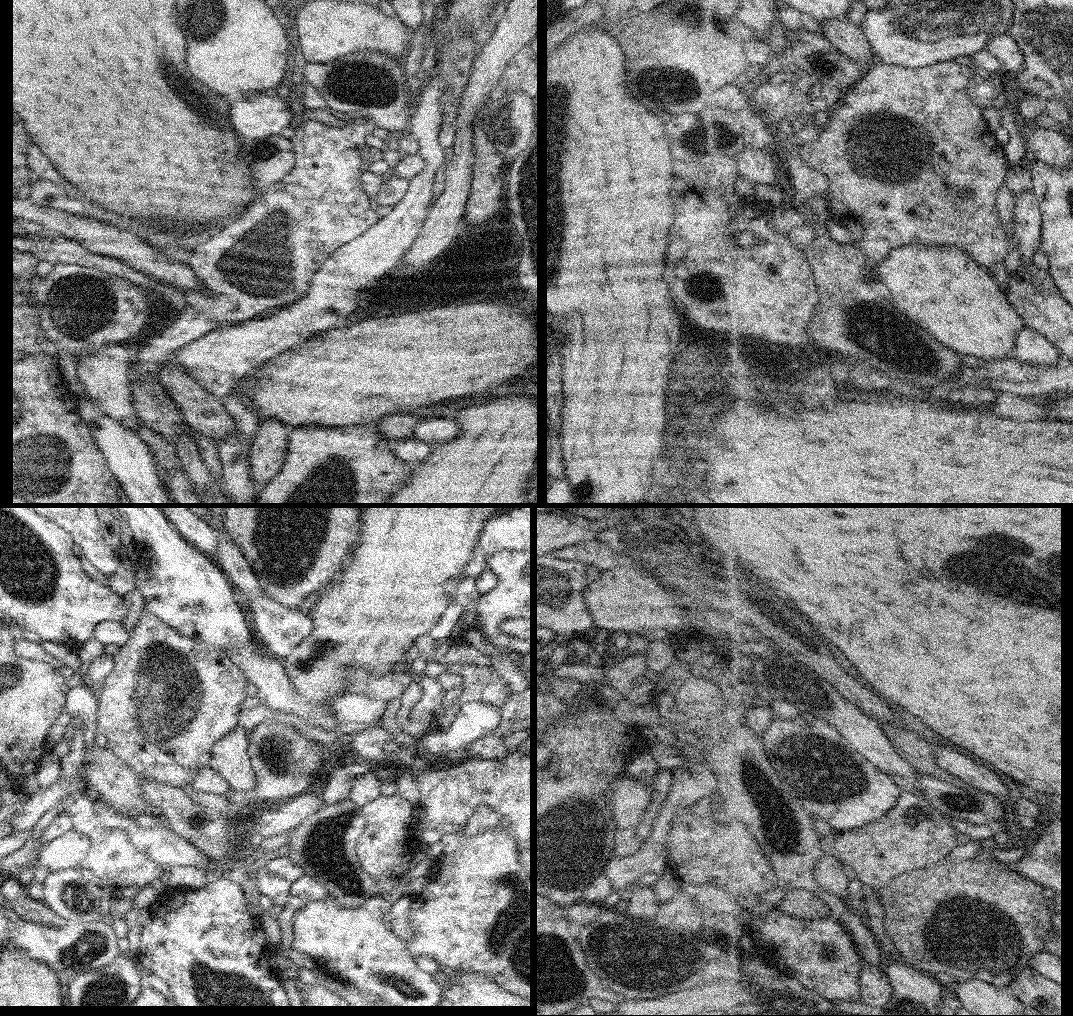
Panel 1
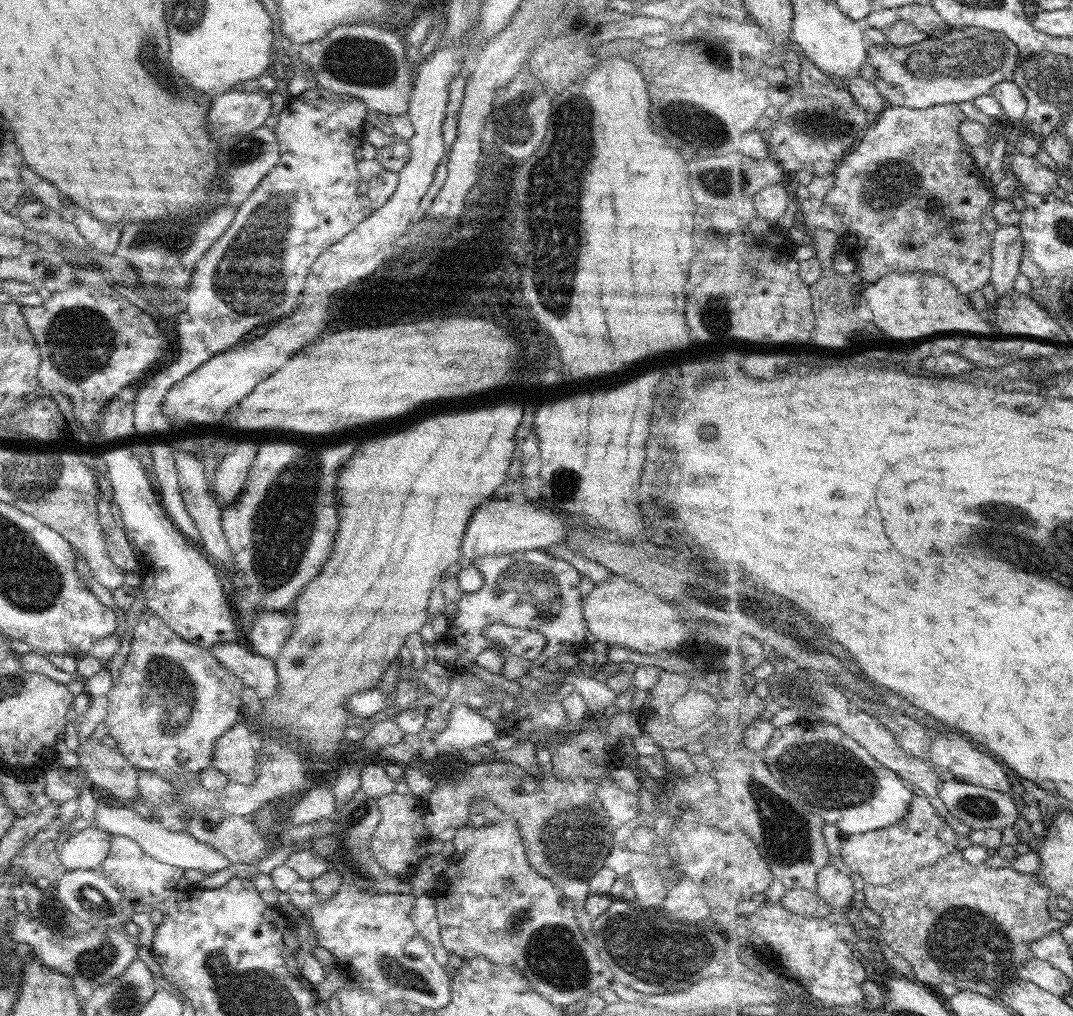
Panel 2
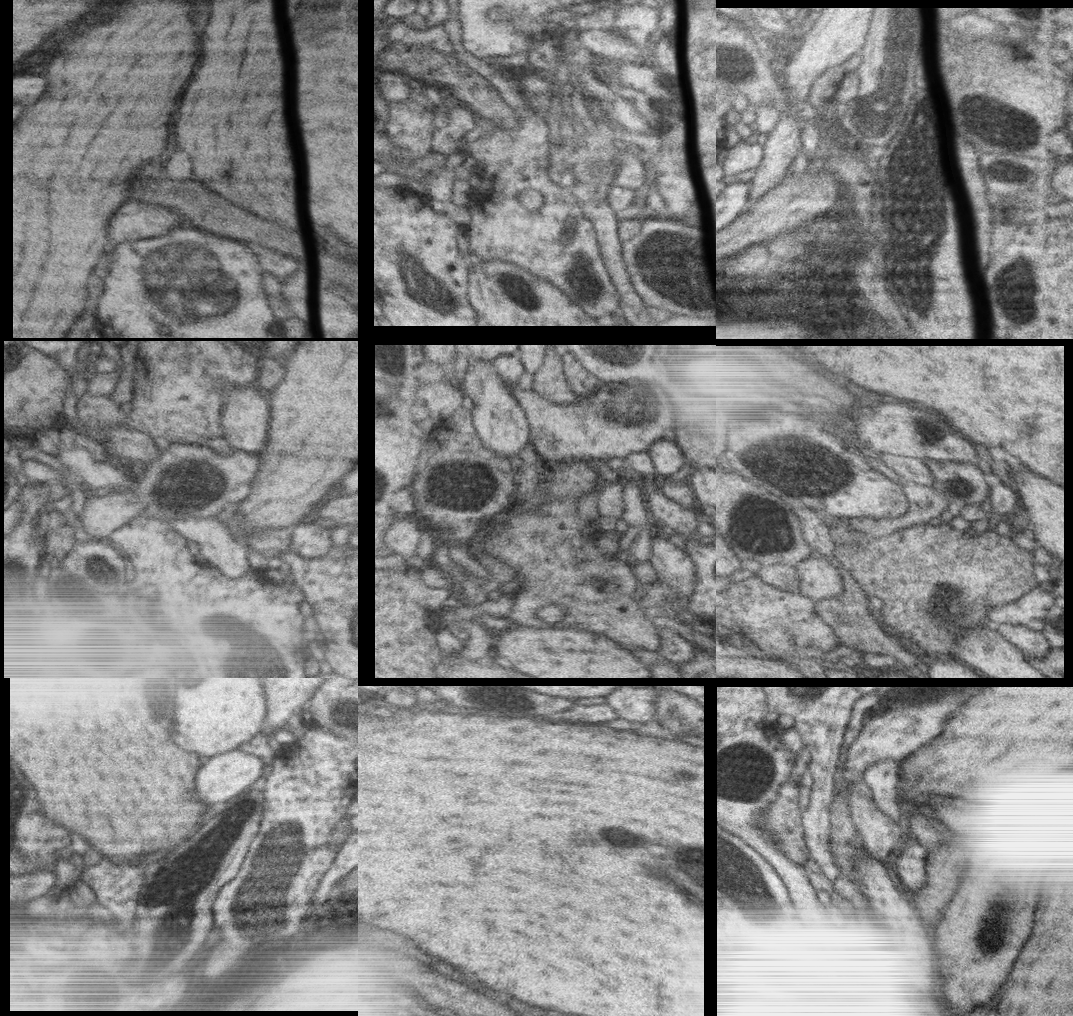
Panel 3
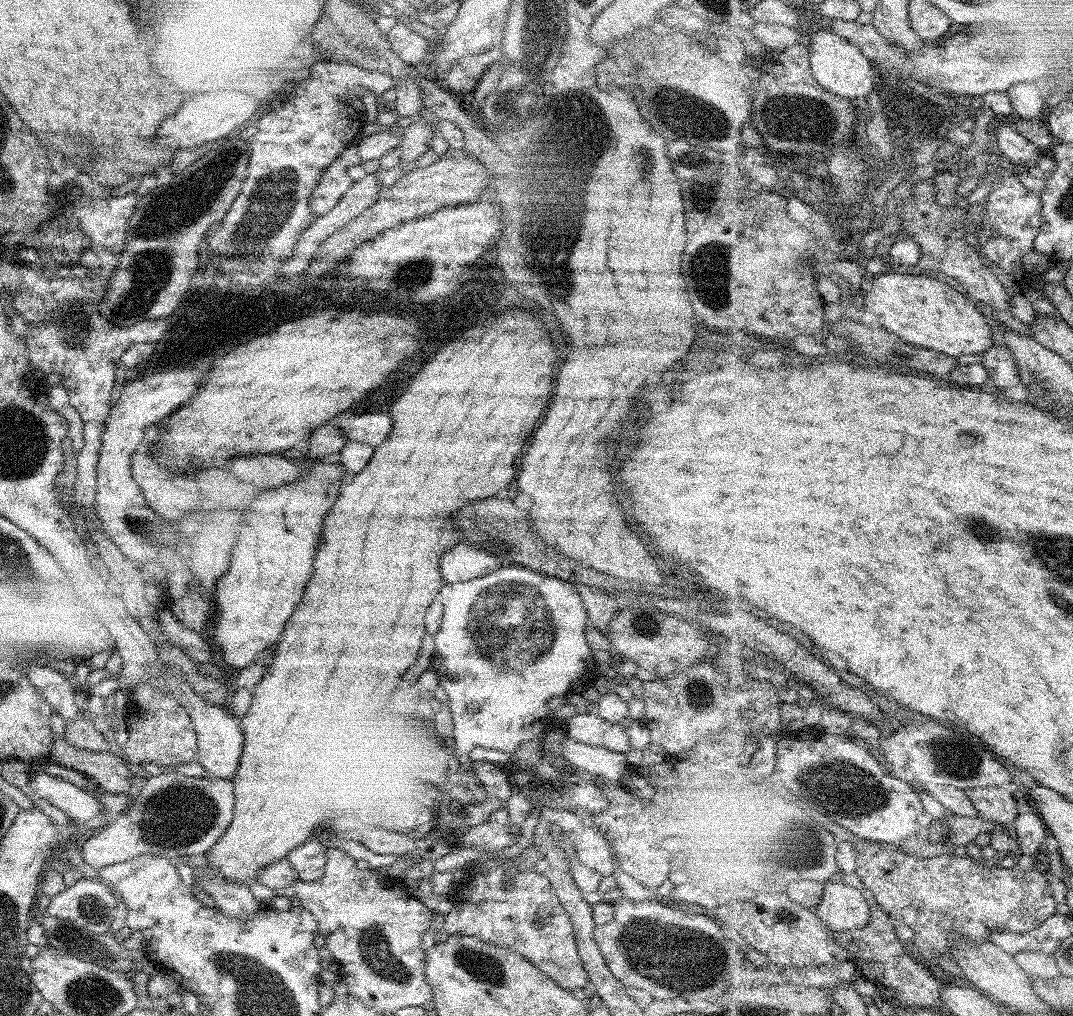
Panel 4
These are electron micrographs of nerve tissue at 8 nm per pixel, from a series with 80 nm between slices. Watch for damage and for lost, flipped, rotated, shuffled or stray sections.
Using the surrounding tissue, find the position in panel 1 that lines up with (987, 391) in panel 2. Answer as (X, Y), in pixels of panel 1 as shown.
(1020, 420)

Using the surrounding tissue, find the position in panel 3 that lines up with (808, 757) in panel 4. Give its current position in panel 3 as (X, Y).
(761, 437)

